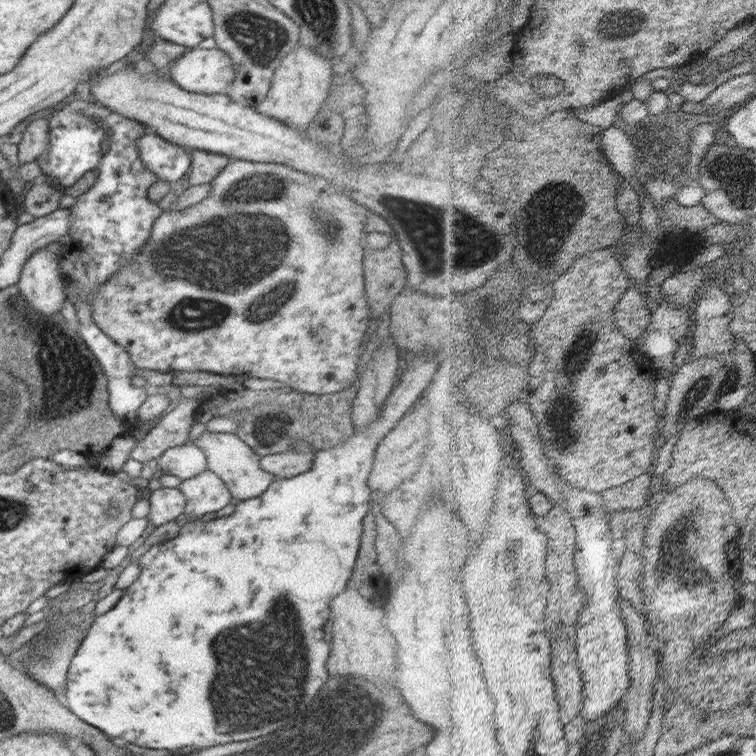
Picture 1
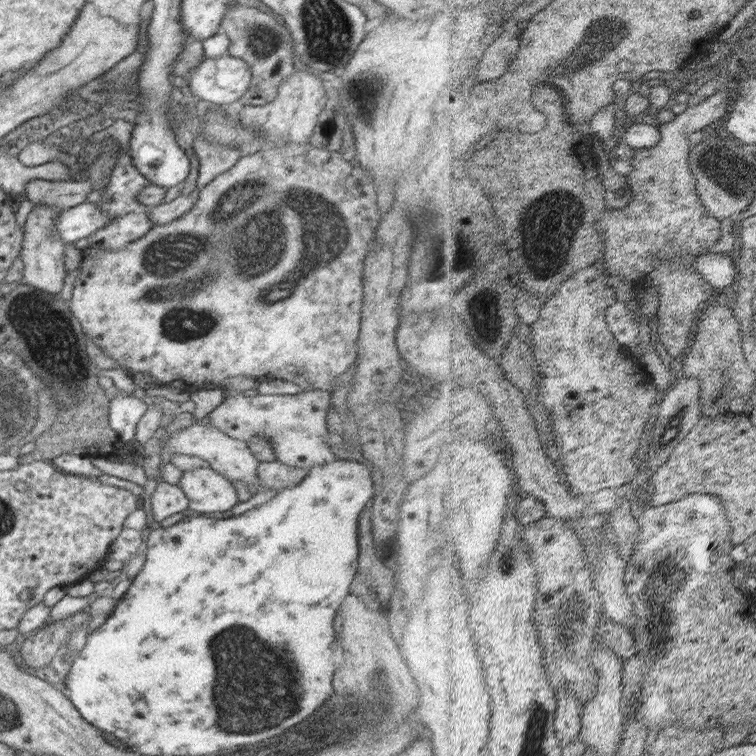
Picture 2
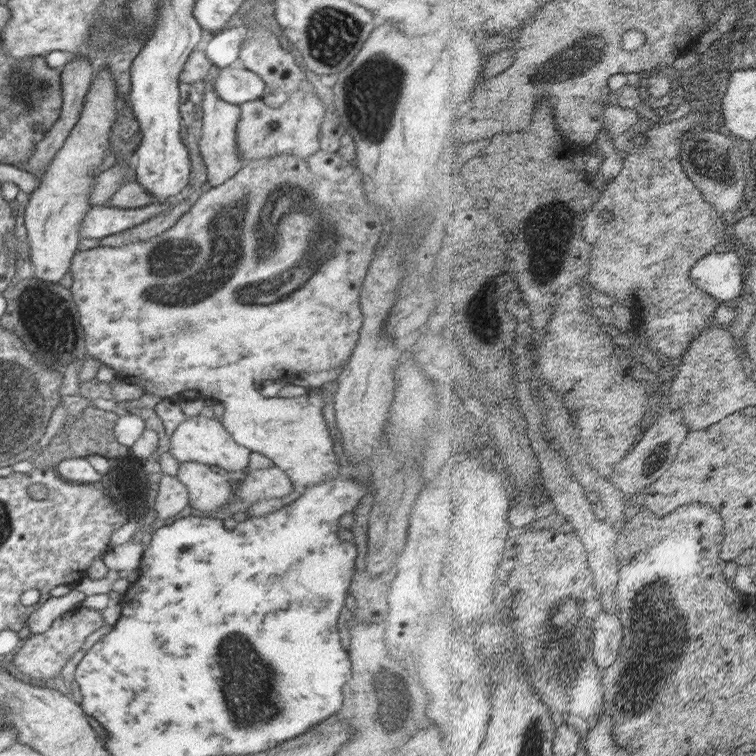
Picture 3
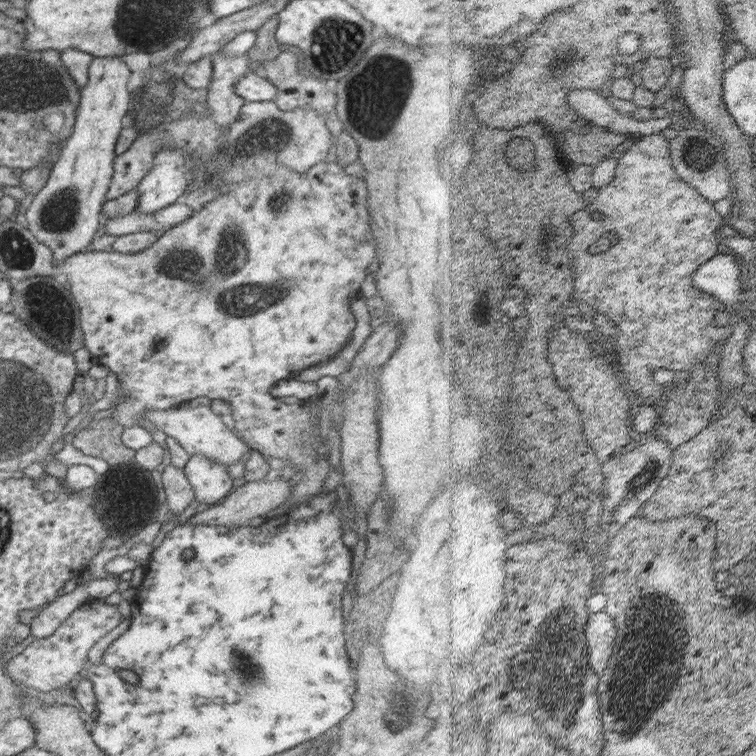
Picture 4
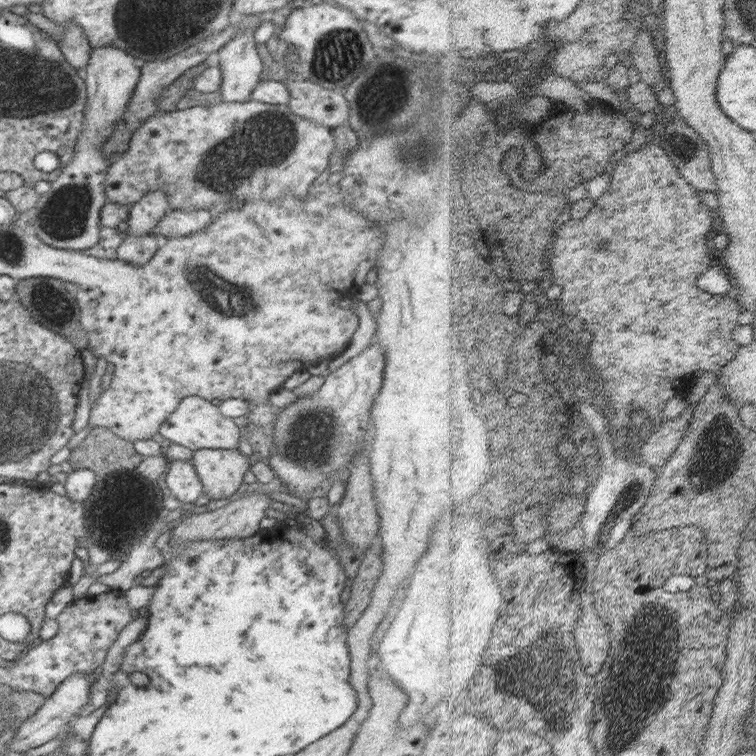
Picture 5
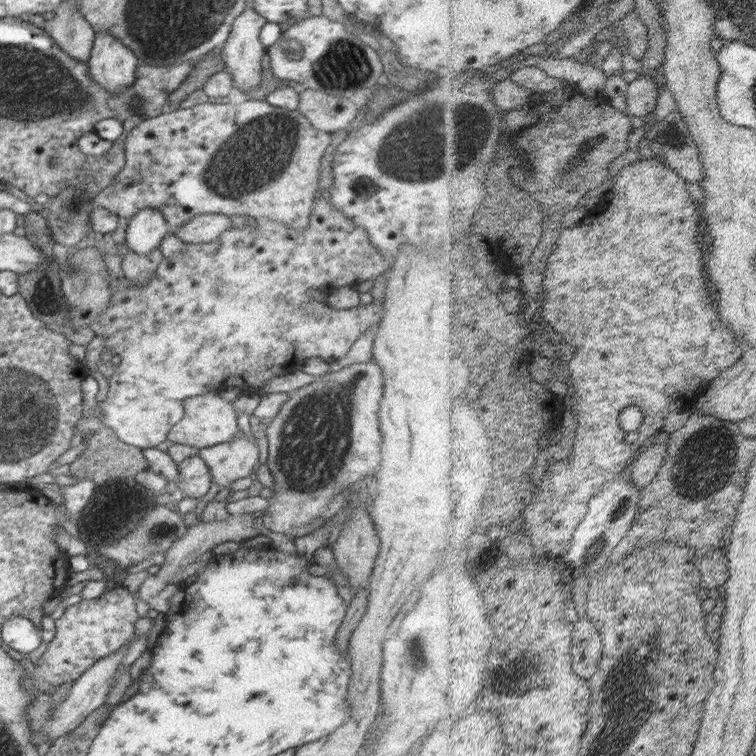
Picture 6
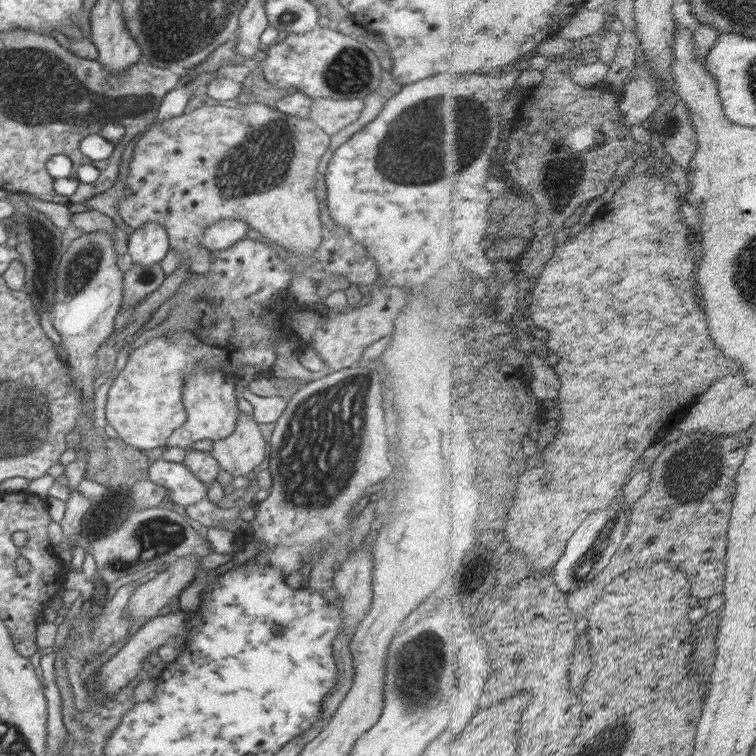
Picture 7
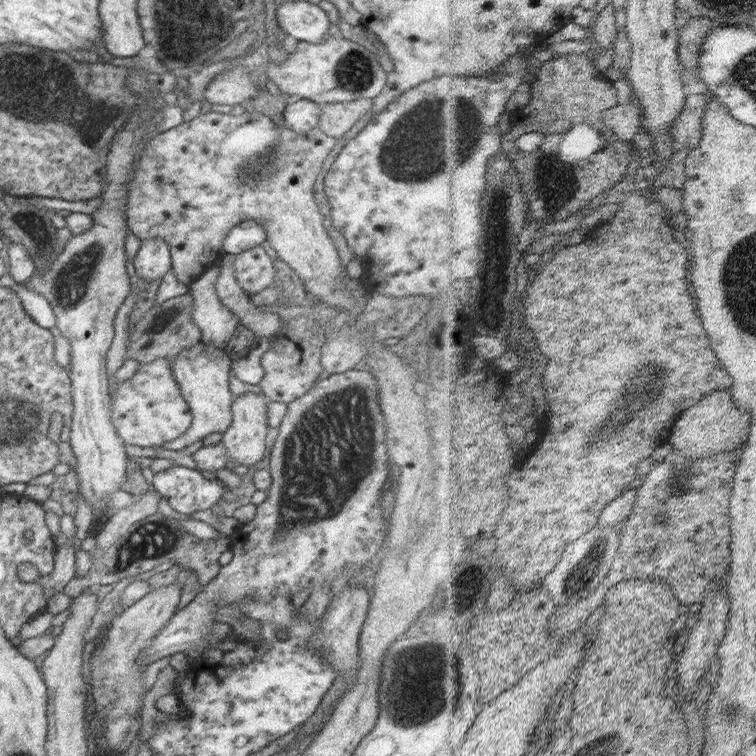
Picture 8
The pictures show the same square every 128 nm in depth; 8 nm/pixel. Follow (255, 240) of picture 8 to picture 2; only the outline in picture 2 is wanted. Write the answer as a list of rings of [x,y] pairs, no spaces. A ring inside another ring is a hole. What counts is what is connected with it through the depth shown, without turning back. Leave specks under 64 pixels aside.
[[[82,202],[60,211],[53,228],[64,245],[75,244],[82,238],[93,236],[101,228],[106,228],[112,223],[112,219],[112,214],[100,210],[96,202]]]

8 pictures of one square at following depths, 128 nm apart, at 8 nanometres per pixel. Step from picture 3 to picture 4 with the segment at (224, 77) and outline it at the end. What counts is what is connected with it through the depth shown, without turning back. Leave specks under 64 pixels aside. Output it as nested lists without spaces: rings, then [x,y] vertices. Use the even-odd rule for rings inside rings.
[[[250,70],[234,83],[234,92],[248,102],[274,101],[278,88],[261,72]]]

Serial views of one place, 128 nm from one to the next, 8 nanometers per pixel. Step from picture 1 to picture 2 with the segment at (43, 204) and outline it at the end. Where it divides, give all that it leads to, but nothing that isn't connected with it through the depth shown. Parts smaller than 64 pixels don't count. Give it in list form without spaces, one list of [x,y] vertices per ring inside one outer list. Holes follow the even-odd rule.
[[[82,177],[70,181],[31,180],[26,185],[24,195],[32,202],[33,206],[48,204],[52,208],[69,209],[82,202],[92,192],[92,182]]]

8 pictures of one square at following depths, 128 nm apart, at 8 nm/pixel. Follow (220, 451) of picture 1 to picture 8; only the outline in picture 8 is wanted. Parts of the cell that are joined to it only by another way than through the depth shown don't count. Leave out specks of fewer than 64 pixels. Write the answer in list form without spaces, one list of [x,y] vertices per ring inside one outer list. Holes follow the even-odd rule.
[[[203,341],[180,351],[172,359],[173,376],[180,388],[184,400],[188,402],[192,414],[191,425],[186,433],[170,442],[160,444],[159,448],[169,450],[183,450],[186,446],[203,440],[208,434],[224,432],[232,422],[231,404],[234,394],[230,391],[230,375],[232,374],[231,359],[225,349],[220,349]]]

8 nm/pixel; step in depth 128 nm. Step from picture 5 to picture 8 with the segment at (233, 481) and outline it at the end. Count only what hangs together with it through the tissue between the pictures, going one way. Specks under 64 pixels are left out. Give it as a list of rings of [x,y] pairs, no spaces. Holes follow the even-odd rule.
[[[244,392],[235,396],[231,404],[232,422],[223,432],[221,444],[226,448],[229,460],[238,464],[253,465],[260,462],[266,452],[266,430],[268,426],[268,398],[261,392]]]

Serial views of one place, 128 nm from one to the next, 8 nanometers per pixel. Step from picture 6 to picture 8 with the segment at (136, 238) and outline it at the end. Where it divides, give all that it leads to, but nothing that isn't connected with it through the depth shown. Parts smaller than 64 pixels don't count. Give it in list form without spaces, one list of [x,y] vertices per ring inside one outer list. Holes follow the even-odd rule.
[[[162,238],[143,240],[134,260],[136,277],[142,282],[150,283],[161,279],[171,268],[171,251]]]

